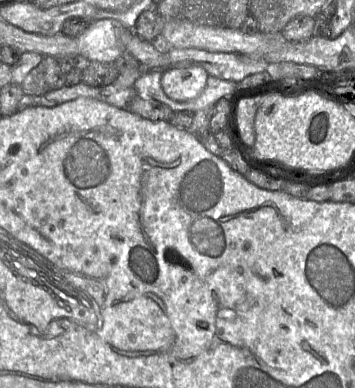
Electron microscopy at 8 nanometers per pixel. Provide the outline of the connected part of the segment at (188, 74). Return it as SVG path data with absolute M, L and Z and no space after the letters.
M199 66L169 68L162 72L161 86L170 99L186 102L203 92L208 77L208 72Z

